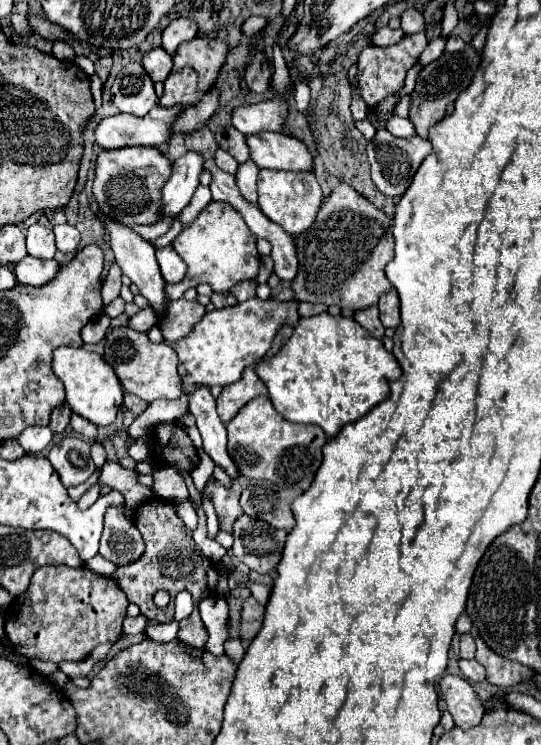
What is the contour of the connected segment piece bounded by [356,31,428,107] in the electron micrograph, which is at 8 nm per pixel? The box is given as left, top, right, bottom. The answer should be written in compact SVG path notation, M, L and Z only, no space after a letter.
M412 33L412 35L404 35L400 43L392 45L392 47L374 47L374 45L366 45L358 57L358 73L356 73L356 79L358 79L358 95L360 99L366 101L368 107L376 105L378 101L382 101L386 95L392 95L396 93L398 89L402 89L404 85L404 77L408 73L410 67L416 65L420 53L424 51L424 47L428 45L428 39L426 39L426 33Z

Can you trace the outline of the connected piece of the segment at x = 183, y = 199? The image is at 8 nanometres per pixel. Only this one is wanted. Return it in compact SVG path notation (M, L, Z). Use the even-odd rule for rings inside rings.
M188 151L172 165L172 177L162 189L162 217L178 215L192 199L200 185L200 173L204 171L204 159L196 151Z

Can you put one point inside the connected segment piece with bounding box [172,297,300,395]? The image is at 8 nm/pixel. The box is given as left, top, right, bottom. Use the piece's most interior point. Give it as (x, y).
(226, 340)

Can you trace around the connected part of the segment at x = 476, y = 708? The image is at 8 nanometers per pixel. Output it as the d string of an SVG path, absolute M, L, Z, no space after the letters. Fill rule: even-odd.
M444 675L440 679L440 699L446 703L454 723L462 729L480 723L482 717L482 701L478 699L472 685L460 675Z

